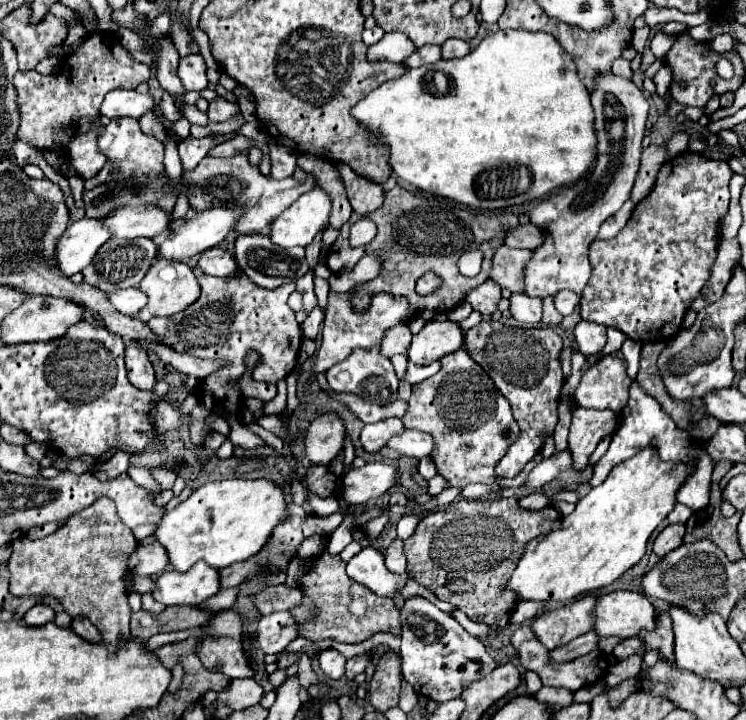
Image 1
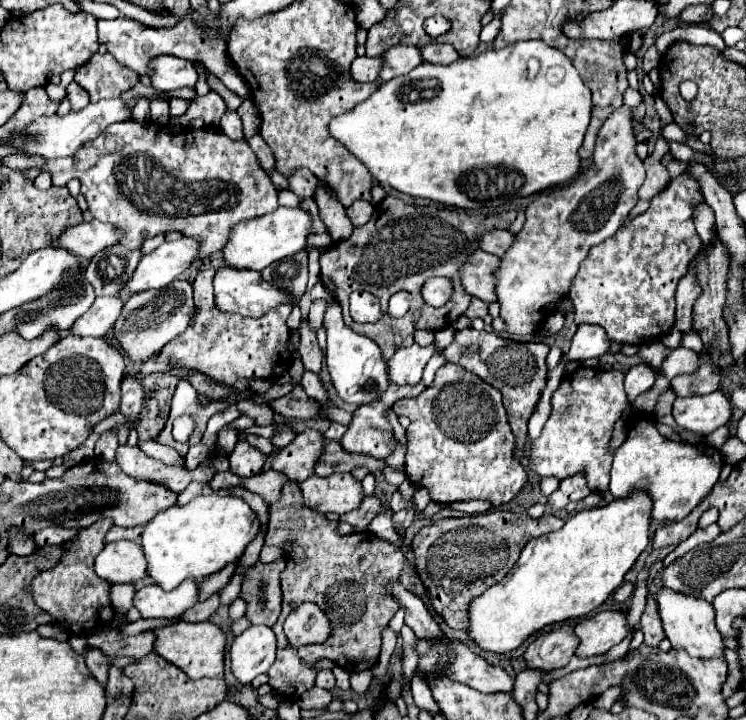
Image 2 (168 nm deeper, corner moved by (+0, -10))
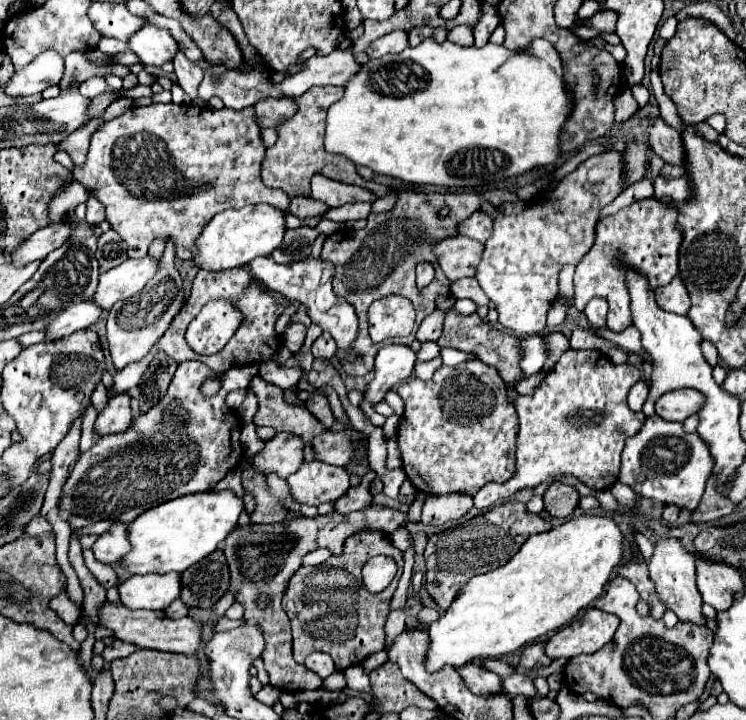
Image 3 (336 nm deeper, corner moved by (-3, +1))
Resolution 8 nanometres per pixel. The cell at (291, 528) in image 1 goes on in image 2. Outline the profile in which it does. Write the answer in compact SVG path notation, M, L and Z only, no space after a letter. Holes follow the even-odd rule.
M218 594L216 596L210 596L206 602L198 602L190 608L188 614L182 614L178 620L182 622L204 622L212 616L212 612L220 606L220 600L218 600Z

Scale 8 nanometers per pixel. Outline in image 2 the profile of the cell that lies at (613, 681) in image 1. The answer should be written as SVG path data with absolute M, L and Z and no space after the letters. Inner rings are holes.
M652 594L646 596L646 608L642 614L642 632L644 632L644 644L648 646L658 646L660 640L666 636L662 630L662 620L658 616L658 606L656 606L656 598Z

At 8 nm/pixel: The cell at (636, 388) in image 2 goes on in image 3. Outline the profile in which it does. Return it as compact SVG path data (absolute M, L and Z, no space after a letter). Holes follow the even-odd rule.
M641 379L641 381L639 381L639 383L629 391L629 395L627 395L629 409L631 409L631 411L641 411L641 407L643 407L643 403L645 403L647 395L649 395L647 383Z

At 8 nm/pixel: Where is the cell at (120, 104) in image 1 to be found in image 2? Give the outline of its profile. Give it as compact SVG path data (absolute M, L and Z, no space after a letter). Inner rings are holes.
M110 98L110 100L100 100L100 102L90 102L86 108L74 112L70 110L66 116L42 116L40 120L36 120L36 124L32 124L32 128L28 128L30 132L38 134L38 142L40 146L36 148L38 156L44 158L62 158L62 156L72 156L78 148L82 148L82 144L86 144L88 140L94 140L96 136L100 136L100 132L104 128L108 128L114 122L122 122L122 120L130 120L130 108L124 104L124 100L120 98Z

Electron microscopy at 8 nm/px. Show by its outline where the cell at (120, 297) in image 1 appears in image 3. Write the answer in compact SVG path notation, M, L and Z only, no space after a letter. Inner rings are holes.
M79 301L71 305L71 309L63 309L63 313L59 313L59 317L47 327L47 335L51 339L61 339L79 329L87 329L99 321L101 313L103 309L95 301Z

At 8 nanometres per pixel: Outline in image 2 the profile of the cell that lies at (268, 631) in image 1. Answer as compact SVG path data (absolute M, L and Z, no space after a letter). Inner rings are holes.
M250 626L238 638L234 638L230 646L230 670L242 686L250 684L258 674L264 674L272 666L274 658L276 658L276 636L268 626Z

